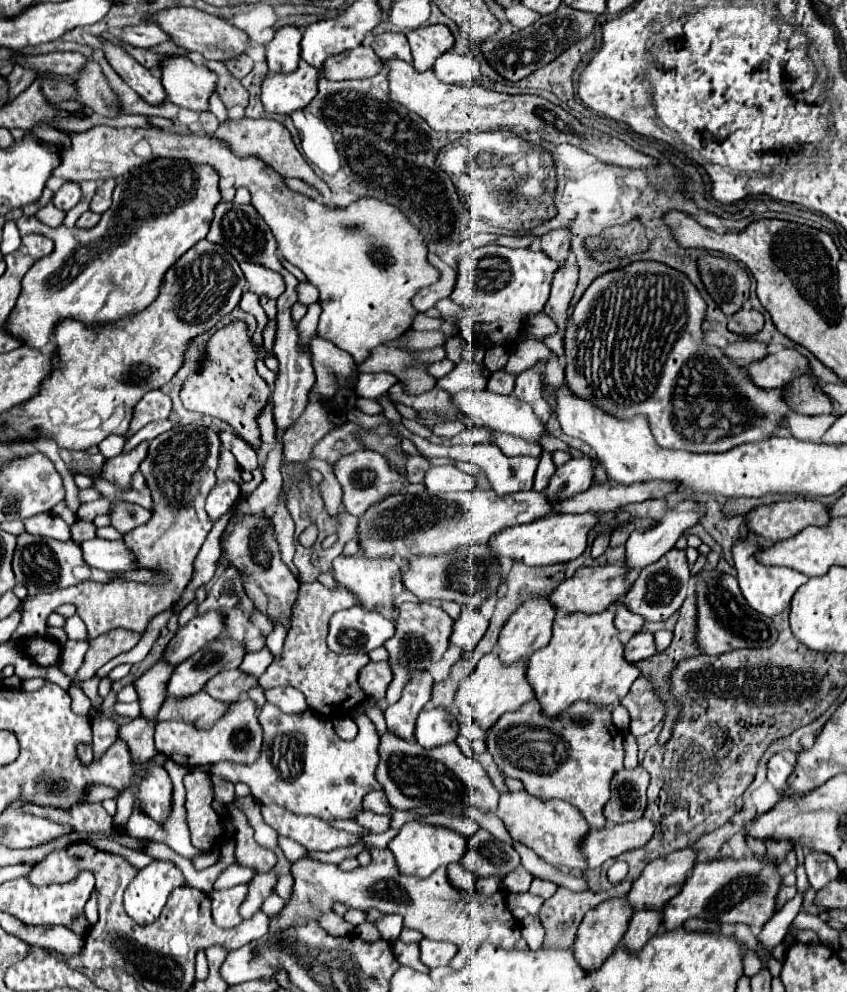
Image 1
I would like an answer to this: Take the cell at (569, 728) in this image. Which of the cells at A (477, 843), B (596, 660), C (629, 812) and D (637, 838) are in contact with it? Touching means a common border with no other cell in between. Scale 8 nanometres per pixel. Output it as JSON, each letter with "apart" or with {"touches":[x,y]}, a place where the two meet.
{"A":"apart","B":{"touches":[568,707]},"C":{"touches":[610,795]},"D":{"touches":[600,829]}}

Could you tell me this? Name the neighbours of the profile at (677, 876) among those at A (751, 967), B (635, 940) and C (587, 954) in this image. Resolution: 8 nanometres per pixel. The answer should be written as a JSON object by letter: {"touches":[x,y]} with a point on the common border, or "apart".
{"A":"apart","B":{"touches":[647,909]},"C":{"touches":[629,903]}}

